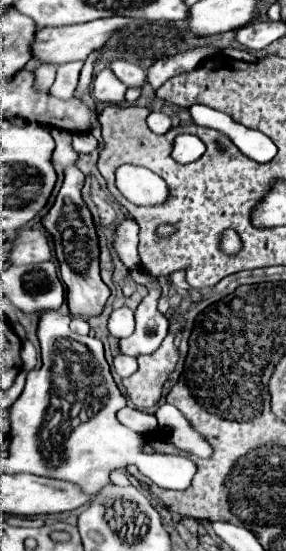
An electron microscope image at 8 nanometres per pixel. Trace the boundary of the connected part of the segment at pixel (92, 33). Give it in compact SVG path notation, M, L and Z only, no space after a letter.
M108 17L108 19L96 19L82 25L66 25L66 27L44 27L36 31L34 45L32 45L32 57L40 63L52 63L52 65L64 65L70 61L86 61L86 57L100 49L108 37L122 29L130 19L126 17Z

